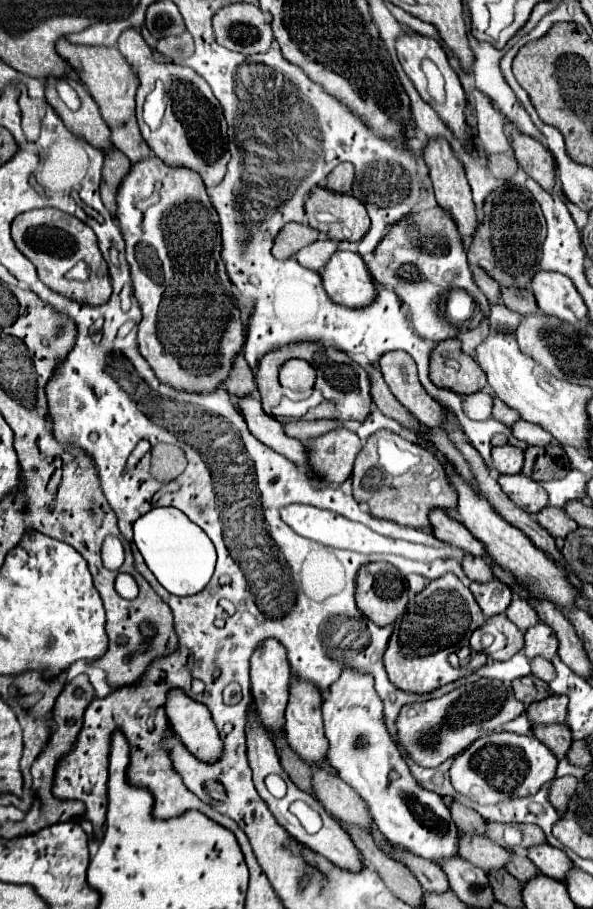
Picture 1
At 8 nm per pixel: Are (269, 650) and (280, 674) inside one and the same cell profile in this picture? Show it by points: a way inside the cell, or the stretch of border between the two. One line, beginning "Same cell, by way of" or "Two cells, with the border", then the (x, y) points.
Same cell, by way of (280, 672)

